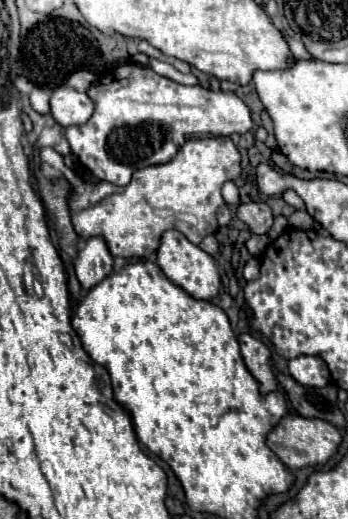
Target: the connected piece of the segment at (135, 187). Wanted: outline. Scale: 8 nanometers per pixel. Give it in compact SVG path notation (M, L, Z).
M204 137L204 139L188 139L180 151L176 153L176 157L168 163L160 163L160 165L148 165L138 169L132 175L132 181L124 187L118 187L114 183L108 181L98 181L98 183L84 183L72 169L68 169L62 163L62 157L52 149L52 147L42 147L40 151L42 159L50 165L54 165L56 169L60 169L64 173L64 177L68 179L68 183L72 187L76 185L84 185L84 191L72 191L72 195L68 197L68 209L70 209L70 219L74 225L74 231L78 233L80 239L90 239L90 237L104 237L108 251L112 253L112 257L150 257L160 243L160 235L166 229L176 229L180 233L184 233L194 245L198 245L206 235L216 233L218 223L216 223L216 209L224 203L222 199L222 183L228 179L236 179L240 175L240 153L234 147L230 137Z

